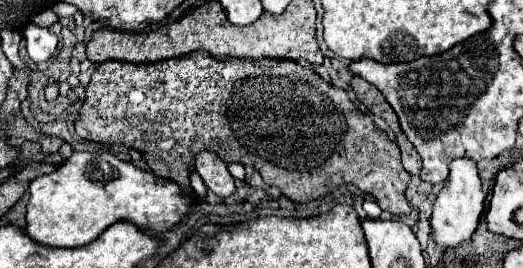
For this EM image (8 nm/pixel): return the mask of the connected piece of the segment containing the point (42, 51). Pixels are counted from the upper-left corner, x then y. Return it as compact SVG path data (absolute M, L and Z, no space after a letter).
M28 25L24 29L24 39L26 39L28 57L34 63L48 61L56 53L58 37L50 29L44 29L44 27L38 27L38 25Z

